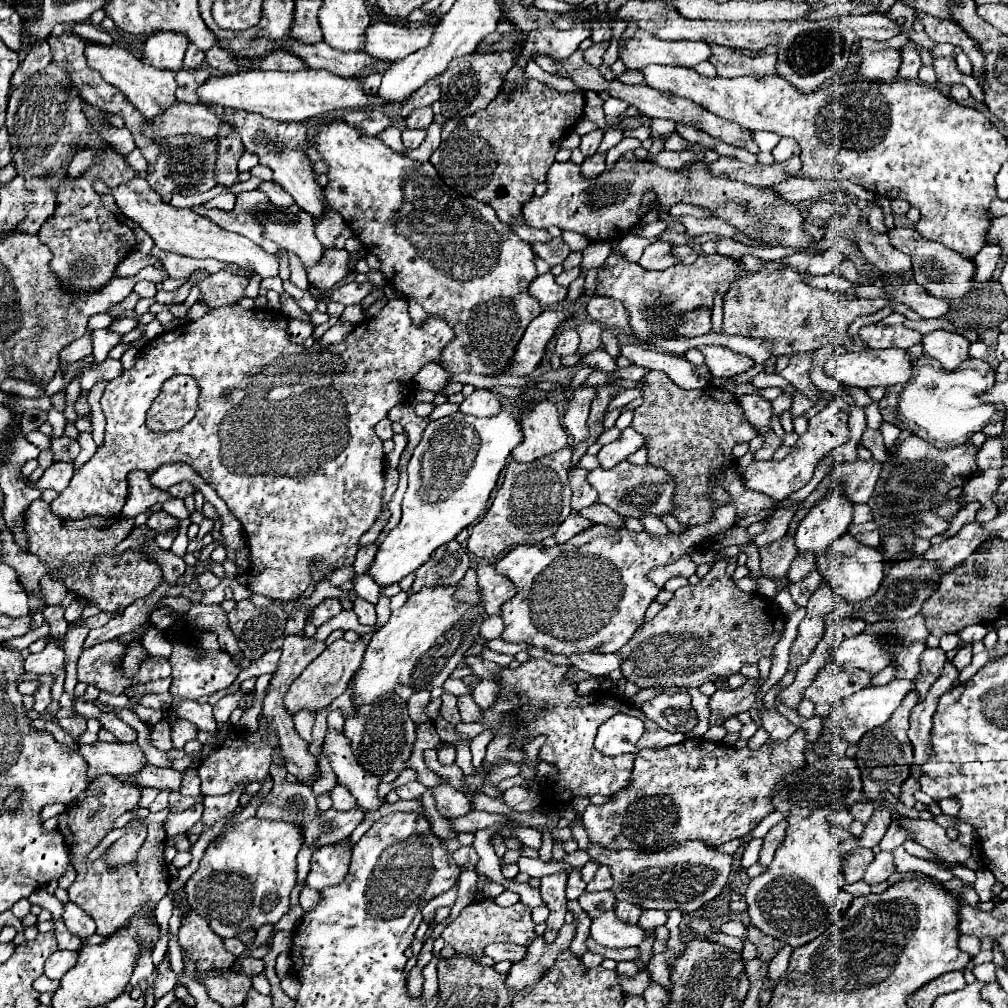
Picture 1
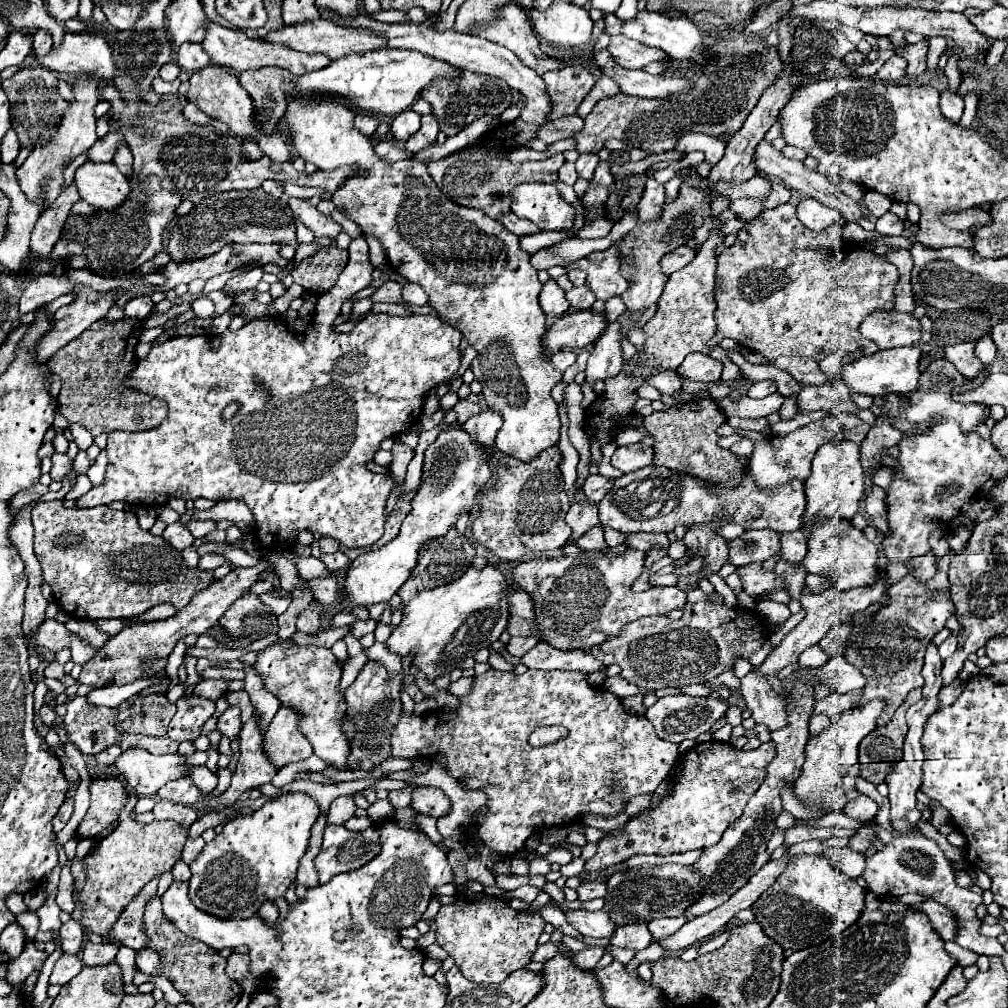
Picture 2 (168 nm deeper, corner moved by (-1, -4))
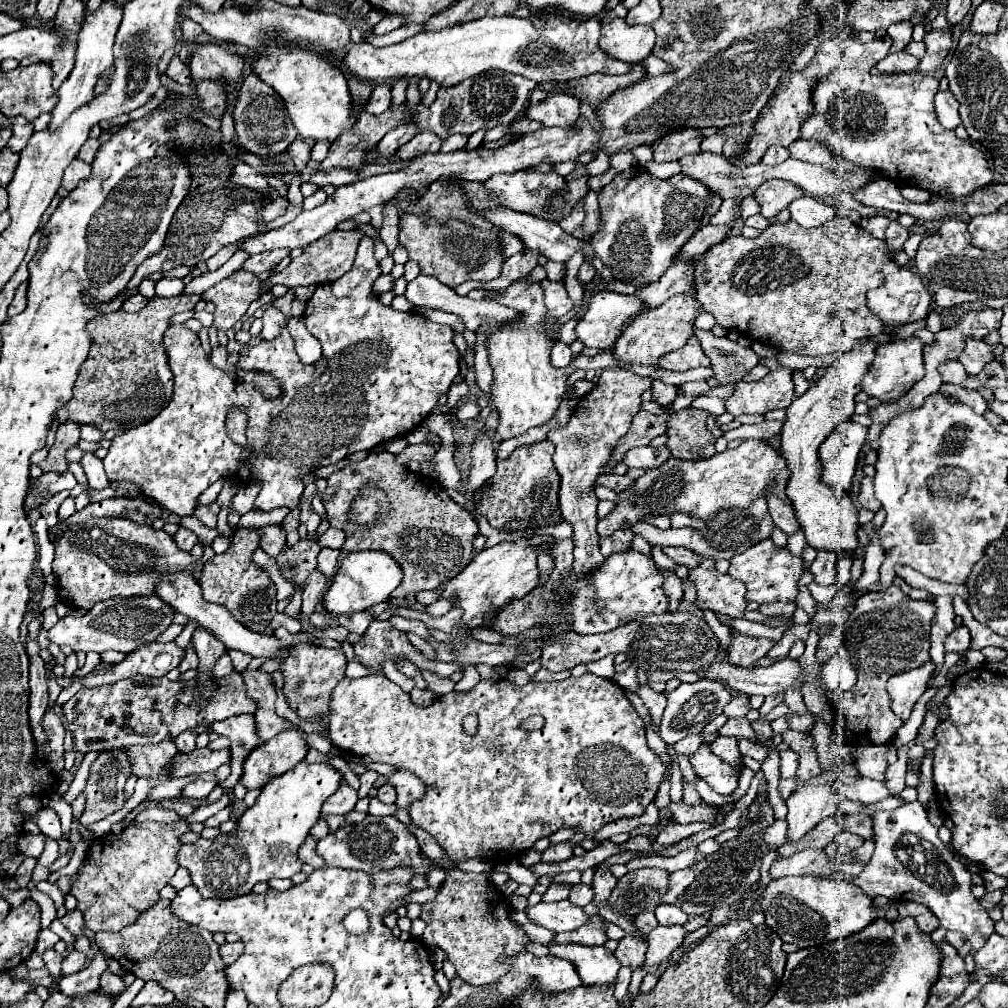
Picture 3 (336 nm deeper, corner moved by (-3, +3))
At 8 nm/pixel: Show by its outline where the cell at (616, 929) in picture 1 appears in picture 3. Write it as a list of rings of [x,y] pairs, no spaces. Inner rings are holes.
[[[557,901],[557,903],[537,903],[535,907],[527,907],[525,913],[541,927],[551,929],[555,933],[561,931],[573,931],[581,925],[587,925],[589,915],[583,911],[583,907],[571,905],[571,901]]]

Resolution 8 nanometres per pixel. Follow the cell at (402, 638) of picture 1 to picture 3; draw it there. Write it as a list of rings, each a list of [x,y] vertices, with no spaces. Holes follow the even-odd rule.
[[[519,539],[515,543],[499,543],[495,547],[483,549],[455,579],[445,583],[439,599],[451,599],[453,607],[459,607],[463,611],[461,623],[465,623],[467,629],[491,631],[499,609],[505,609],[509,601],[525,597],[531,589],[537,587],[539,571],[535,549],[537,547],[529,545],[529,539]]]

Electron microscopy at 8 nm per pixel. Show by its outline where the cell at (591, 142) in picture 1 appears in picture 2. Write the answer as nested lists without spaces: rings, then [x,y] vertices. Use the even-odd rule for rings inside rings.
[[[581,154],[579,160],[575,162],[575,168],[577,168],[577,174],[579,178],[585,178],[585,180],[591,180],[593,178],[593,172],[595,172],[595,166],[597,166],[597,154]]]

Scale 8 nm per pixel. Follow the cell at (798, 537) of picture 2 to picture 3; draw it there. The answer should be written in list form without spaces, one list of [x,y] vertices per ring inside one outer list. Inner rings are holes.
[[[767,497],[769,503],[769,513],[773,517],[773,523],[787,535],[793,535],[799,531],[799,523],[795,517],[795,511],[791,507],[791,503],[777,499],[777,497]]]

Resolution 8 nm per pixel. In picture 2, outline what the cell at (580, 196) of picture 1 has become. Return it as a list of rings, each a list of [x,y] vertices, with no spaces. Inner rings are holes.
[[[519,184],[509,192],[511,196],[511,210],[521,216],[531,220],[539,230],[569,230],[573,228],[575,220],[575,208],[563,200],[555,184]]]

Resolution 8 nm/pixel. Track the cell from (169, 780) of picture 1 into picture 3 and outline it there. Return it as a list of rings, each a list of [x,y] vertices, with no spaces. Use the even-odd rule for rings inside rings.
[[[195,779],[193,783],[189,783],[189,785],[185,785],[185,787],[181,789],[181,799],[205,799],[205,797],[213,791],[215,785],[217,785],[215,781]]]

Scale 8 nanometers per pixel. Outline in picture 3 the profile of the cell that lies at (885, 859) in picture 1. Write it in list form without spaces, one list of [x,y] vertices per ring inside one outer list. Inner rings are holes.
[[[905,803],[895,811],[879,811],[873,817],[873,831],[875,853],[853,883],[869,897],[883,895],[891,901],[909,899],[927,905],[941,921],[941,927],[963,933],[973,951],[979,951],[987,937],[995,933],[993,921],[971,893],[971,873],[955,861],[953,853],[937,837],[937,827],[929,823],[925,807],[921,803]]]

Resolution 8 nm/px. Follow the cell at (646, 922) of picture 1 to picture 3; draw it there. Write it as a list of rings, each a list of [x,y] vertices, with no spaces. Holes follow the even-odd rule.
[[[659,905],[655,909],[655,917],[659,925],[683,925],[687,921],[687,913],[675,905]]]

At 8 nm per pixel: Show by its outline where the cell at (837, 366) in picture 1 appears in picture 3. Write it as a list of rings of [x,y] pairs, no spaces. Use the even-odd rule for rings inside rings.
[[[909,337],[903,341],[893,341],[893,343],[885,343],[879,345],[875,349],[875,359],[869,365],[867,373],[863,375],[863,383],[861,389],[865,393],[869,393],[871,397],[877,397],[879,401],[895,401],[899,397],[903,397],[923,375],[923,343],[917,337]]]

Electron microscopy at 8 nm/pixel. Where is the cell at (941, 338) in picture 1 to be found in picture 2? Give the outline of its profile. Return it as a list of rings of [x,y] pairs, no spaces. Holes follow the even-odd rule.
[[[961,342],[951,344],[945,348],[945,358],[959,370],[961,376],[967,380],[973,380],[979,374],[987,374],[987,366],[975,356],[975,344],[973,342]]]

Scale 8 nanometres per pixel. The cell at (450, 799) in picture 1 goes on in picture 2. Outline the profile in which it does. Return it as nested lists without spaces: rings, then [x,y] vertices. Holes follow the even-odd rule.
[[[413,788],[411,808],[419,814],[441,818],[451,810],[451,802],[439,788]]]

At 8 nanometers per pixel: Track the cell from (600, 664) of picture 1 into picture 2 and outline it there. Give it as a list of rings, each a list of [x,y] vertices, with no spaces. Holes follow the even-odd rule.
[[[539,642],[535,648],[525,652],[521,656],[521,664],[525,664],[527,668],[537,668],[537,670],[579,670],[585,674],[591,674],[603,668],[599,660],[595,660],[593,656],[581,650],[563,652],[549,646],[547,642]]]

